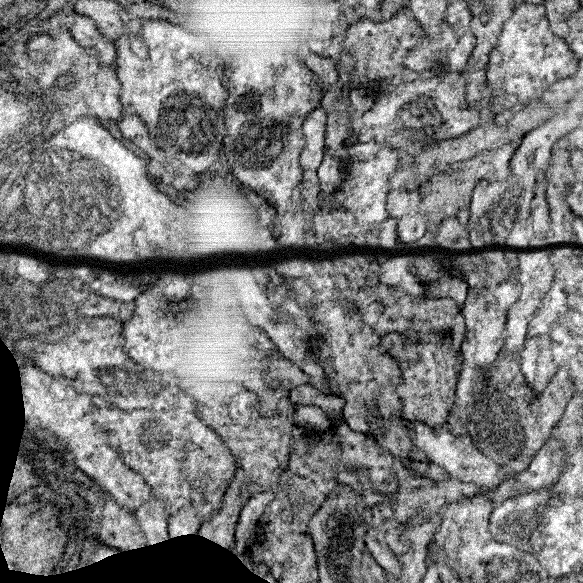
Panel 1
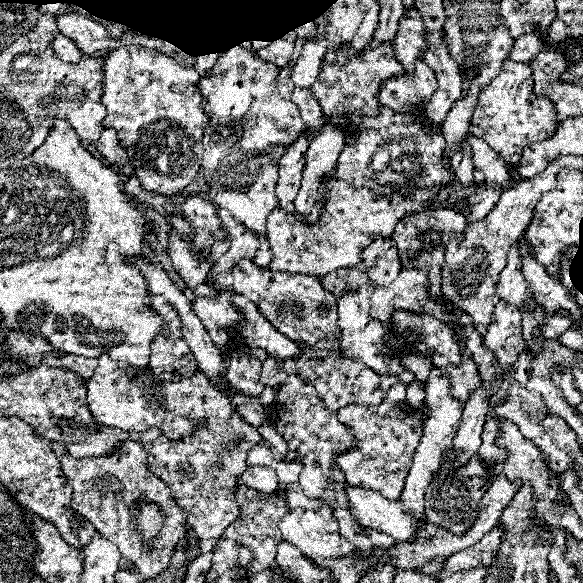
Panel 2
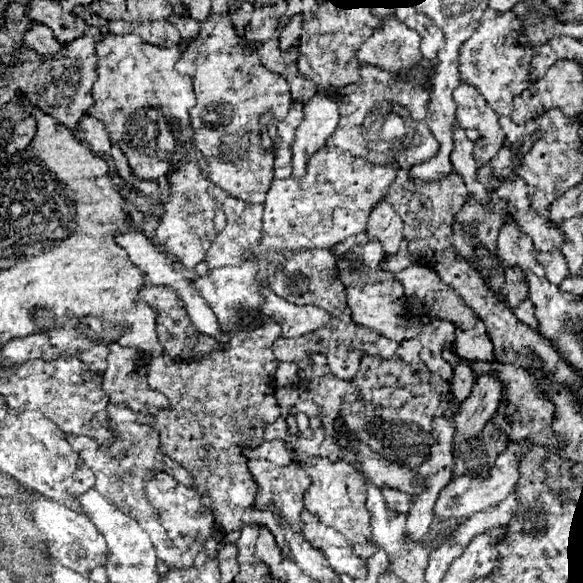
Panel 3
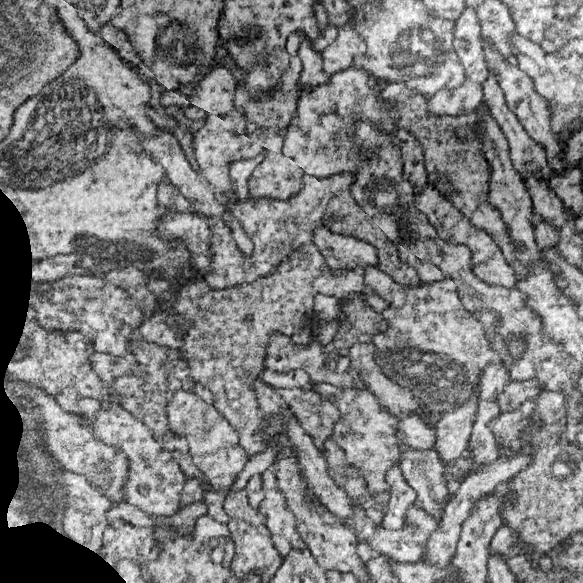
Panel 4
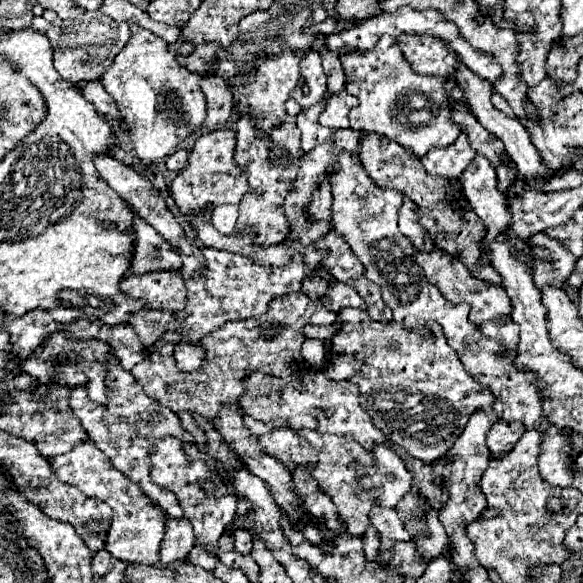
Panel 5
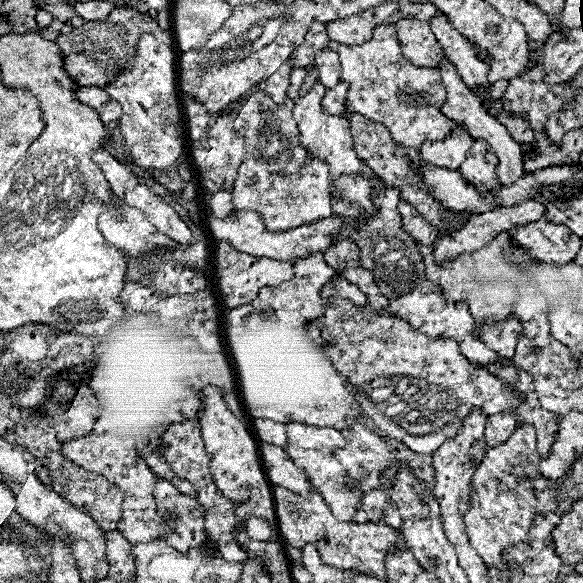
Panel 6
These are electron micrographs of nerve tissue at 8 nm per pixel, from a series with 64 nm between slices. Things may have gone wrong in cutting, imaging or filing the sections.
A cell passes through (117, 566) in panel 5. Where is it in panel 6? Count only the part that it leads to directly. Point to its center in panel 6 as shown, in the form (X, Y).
(122, 566)

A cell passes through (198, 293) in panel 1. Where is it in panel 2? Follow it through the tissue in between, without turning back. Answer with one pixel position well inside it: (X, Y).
(171, 360)

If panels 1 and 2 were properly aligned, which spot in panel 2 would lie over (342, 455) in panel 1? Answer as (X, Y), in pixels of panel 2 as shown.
(295, 518)

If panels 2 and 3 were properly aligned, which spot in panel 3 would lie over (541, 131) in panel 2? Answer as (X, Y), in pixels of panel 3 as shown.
(531, 81)

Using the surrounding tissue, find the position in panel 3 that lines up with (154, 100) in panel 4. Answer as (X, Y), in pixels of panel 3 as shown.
(107, 177)

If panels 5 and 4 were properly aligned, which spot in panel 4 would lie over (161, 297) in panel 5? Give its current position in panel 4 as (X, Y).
(177, 247)

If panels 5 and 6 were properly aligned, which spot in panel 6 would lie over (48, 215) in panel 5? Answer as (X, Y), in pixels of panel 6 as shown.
(54, 225)

